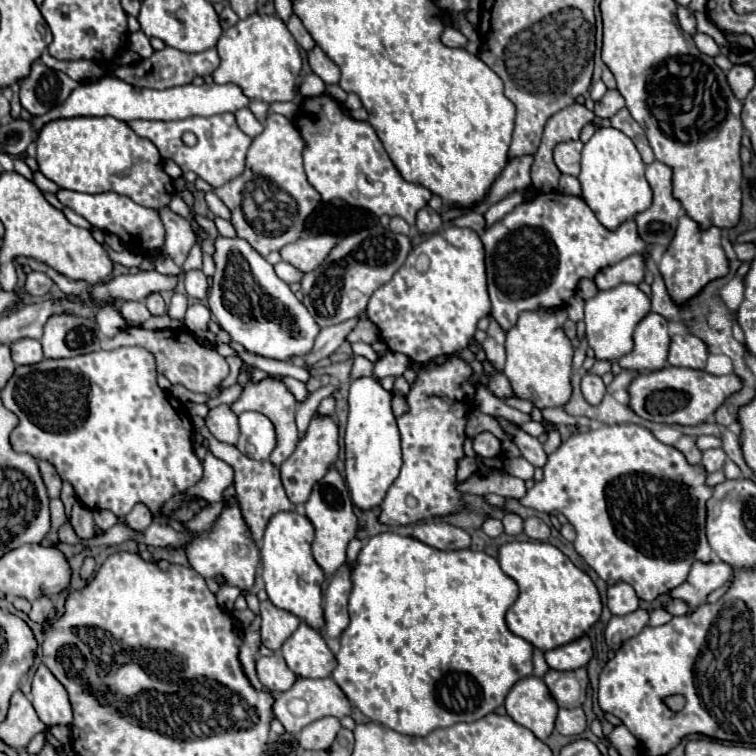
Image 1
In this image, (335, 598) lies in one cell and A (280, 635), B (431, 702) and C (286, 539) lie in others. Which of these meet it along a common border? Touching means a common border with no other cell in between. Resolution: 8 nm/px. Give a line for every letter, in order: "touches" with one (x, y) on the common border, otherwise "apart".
A: apart
B: touches (346, 603)
C: touches (323, 612)

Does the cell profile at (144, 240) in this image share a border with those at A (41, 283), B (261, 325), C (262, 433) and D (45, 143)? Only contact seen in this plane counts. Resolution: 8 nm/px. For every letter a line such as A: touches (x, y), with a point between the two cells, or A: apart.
A: apart
B: apart
C: apart
D: touches (113, 192)

